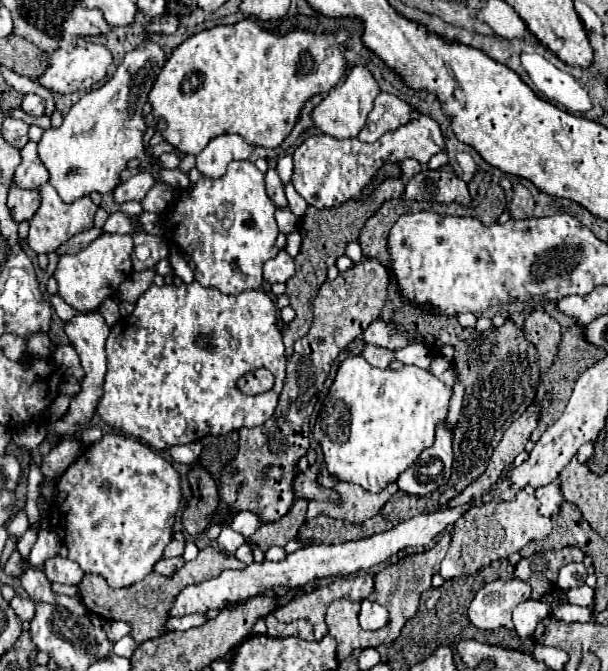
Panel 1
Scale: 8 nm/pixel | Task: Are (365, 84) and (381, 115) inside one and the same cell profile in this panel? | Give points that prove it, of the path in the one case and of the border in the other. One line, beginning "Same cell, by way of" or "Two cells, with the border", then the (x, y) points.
Two cells, with the border (357, 137), (359, 131), (365, 126), (367, 117), (373, 110), (375, 99), (380, 92)

